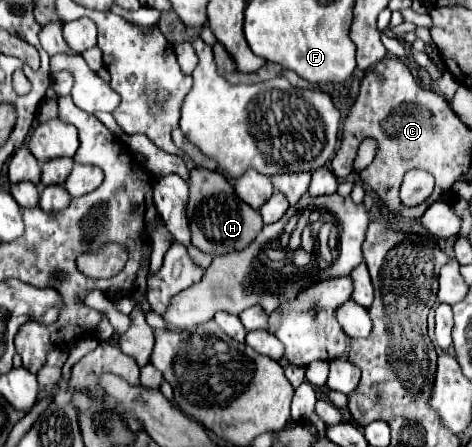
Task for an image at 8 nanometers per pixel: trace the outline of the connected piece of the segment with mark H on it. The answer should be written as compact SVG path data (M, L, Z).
M205 168L191 170L187 218L191 226L193 246L211 256L223 256L247 248L263 228L261 214L235 194L233 186L225 180L225 176L221 172L211 172Z

